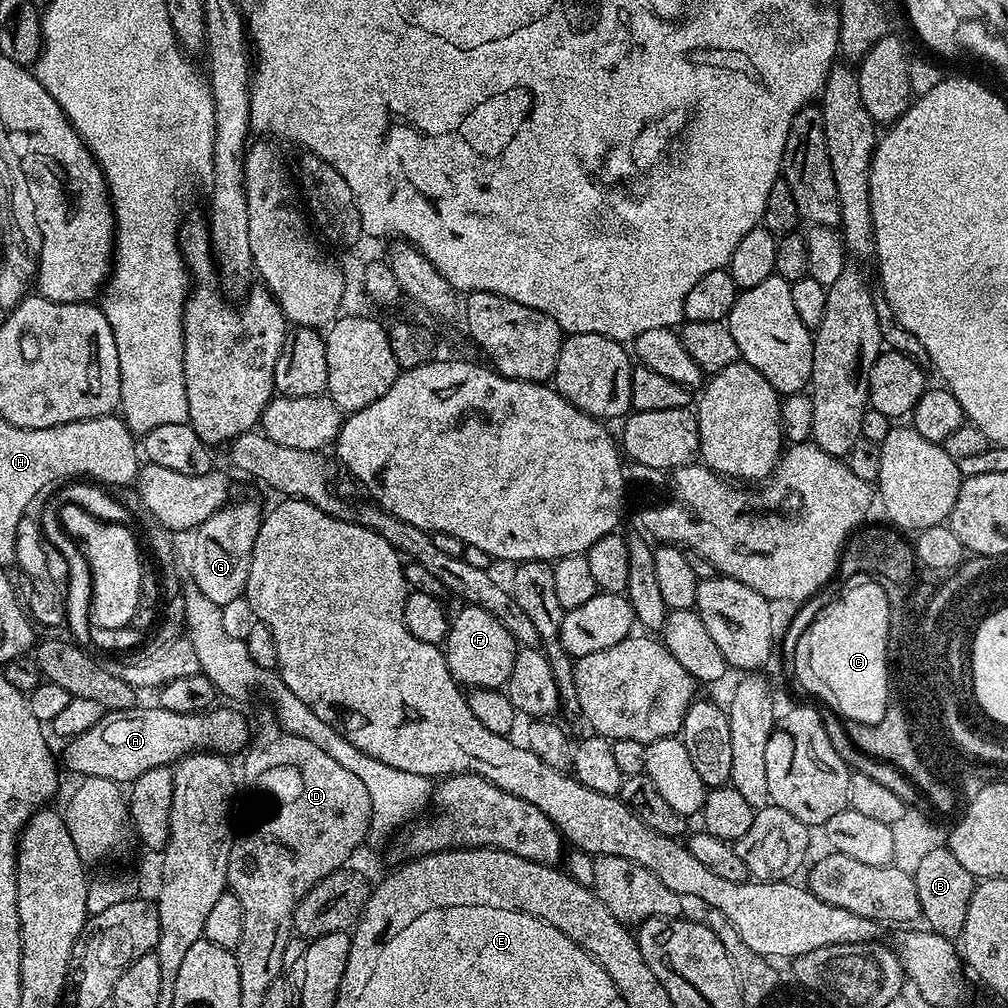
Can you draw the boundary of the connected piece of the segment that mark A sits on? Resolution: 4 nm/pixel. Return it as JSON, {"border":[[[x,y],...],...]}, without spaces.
{"border":[[[137,706],[131,712],[105,718],[65,743],[68,745],[64,748],[64,760],[62,756],[63,767],[77,772],[80,778],[110,778],[110,782],[128,786],[146,774],[146,770],[167,768],[193,753],[205,750],[219,754],[239,753],[250,740],[248,724],[242,713],[220,707],[213,707],[207,712],[178,714],[159,706]]]}

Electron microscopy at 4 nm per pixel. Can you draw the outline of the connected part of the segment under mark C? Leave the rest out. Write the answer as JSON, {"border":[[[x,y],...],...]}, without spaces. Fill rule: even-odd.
{"border":[[[862,594],[845,596],[840,603],[825,603],[824,611],[810,622],[810,630],[798,640],[798,650],[790,658],[801,686],[834,711],[841,712],[845,721],[882,722],[882,714],[889,708],[890,622],[890,604],[885,608],[872,608],[870,598],[870,608],[866,608]]]}

